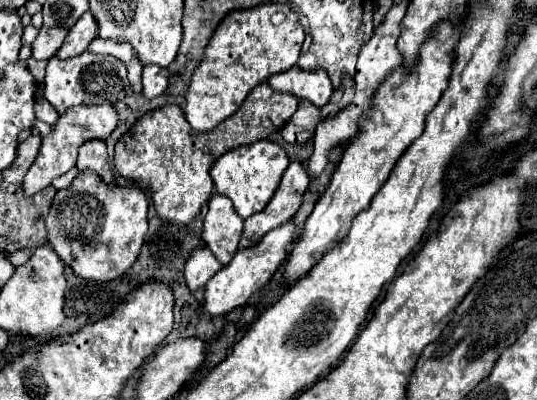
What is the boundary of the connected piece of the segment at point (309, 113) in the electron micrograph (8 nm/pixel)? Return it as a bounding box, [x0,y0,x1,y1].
[281,101,323,145]

